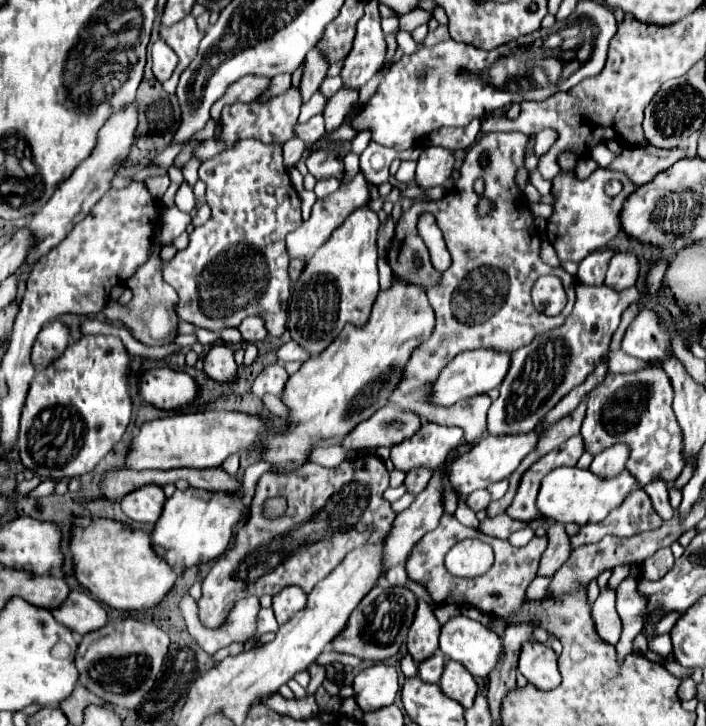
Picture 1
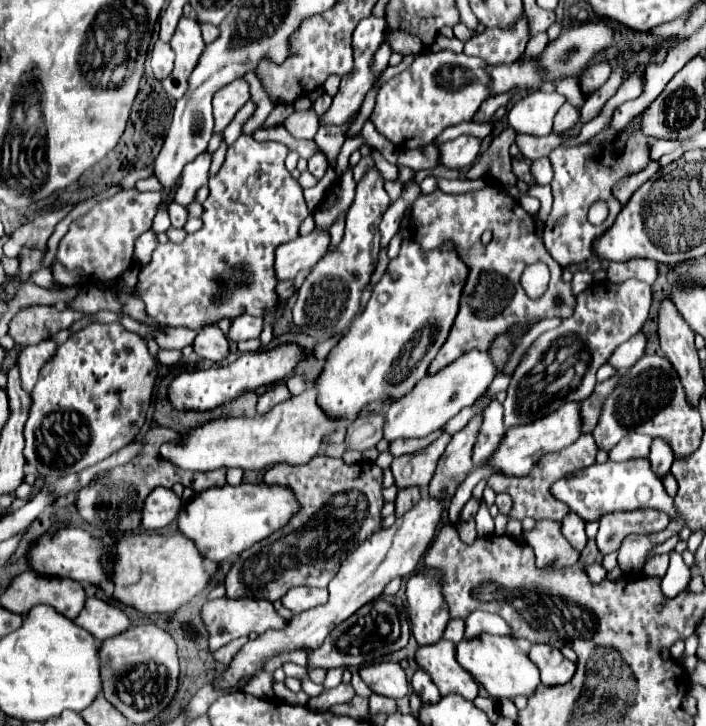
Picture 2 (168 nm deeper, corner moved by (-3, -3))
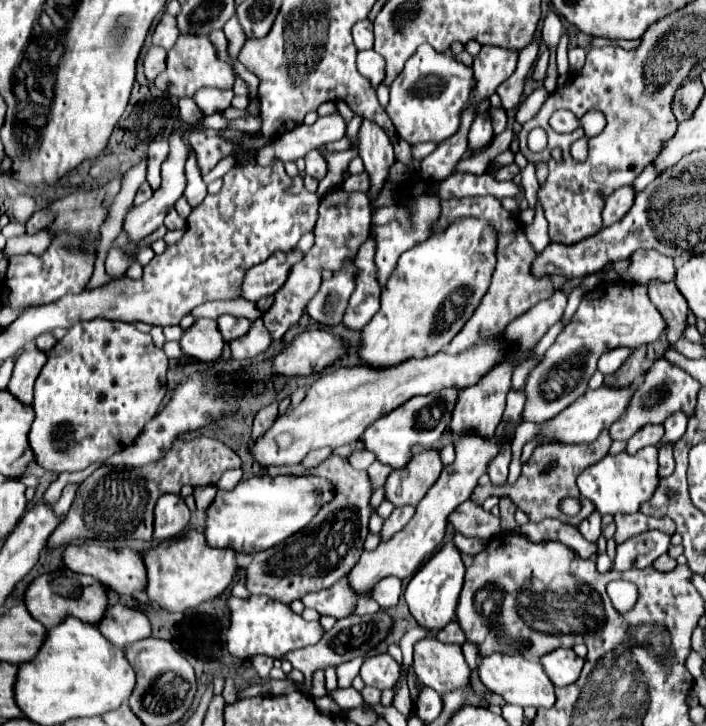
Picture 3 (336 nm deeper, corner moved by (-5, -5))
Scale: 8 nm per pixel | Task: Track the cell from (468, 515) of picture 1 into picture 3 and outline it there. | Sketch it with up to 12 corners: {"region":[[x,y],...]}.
{"region":[[455,534],[455,544],[463,554],[475,556],[485,548],[483,540]]}

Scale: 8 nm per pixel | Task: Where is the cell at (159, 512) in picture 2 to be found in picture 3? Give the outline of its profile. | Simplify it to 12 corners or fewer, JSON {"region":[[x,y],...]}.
{"region":[[163,494],[155,506],[155,534],[175,538],[191,512],[179,494]]}

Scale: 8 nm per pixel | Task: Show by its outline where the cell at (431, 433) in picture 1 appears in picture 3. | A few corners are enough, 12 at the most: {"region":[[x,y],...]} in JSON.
{"region":[[439,450],[419,452],[387,476],[385,500],[417,506],[437,482]]}

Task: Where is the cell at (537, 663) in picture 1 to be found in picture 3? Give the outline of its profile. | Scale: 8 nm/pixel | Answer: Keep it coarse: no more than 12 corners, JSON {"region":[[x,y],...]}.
{"region":[[571,648],[541,658],[549,680],[559,688],[579,678],[585,660]]}

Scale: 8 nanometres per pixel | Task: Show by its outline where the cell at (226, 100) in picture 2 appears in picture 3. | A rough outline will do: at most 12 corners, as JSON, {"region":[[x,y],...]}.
{"region":[[199,88],[193,96],[205,114],[231,106],[233,90]]}

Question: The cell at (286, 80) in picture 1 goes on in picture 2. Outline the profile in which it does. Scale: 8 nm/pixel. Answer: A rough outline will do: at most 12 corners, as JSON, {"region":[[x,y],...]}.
{"region":[[249,100],[223,132],[228,147],[242,135],[257,104]]}

